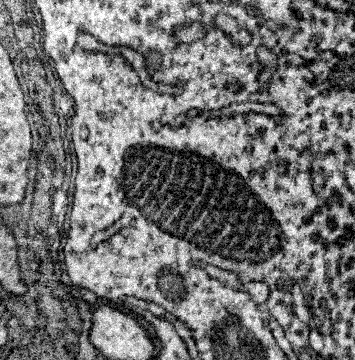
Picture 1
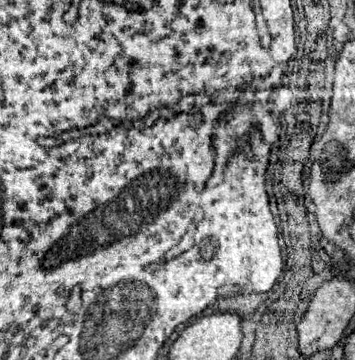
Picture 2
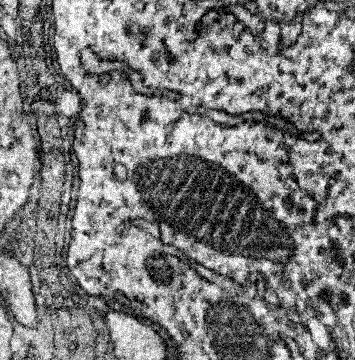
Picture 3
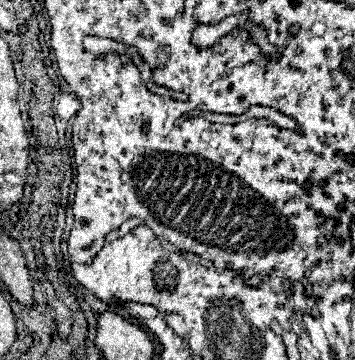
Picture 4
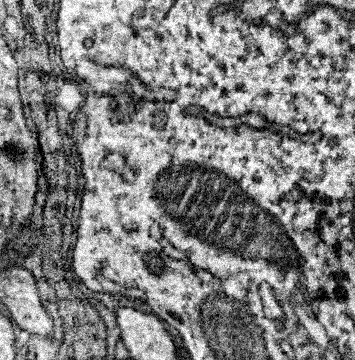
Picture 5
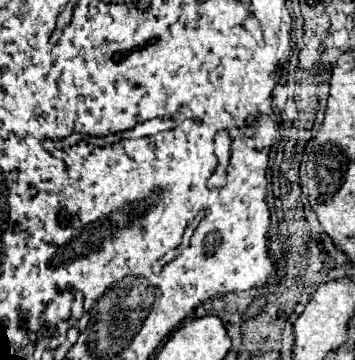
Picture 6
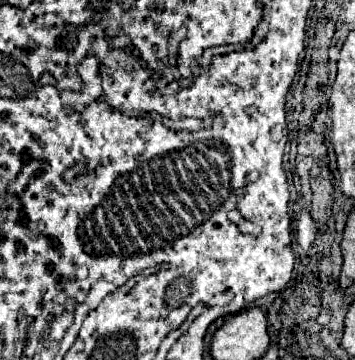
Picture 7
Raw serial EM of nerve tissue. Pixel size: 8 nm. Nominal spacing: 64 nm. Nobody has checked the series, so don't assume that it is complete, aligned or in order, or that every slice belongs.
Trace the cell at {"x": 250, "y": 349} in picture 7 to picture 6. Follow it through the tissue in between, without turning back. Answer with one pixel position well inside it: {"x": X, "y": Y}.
{"x": 197, "y": 347}

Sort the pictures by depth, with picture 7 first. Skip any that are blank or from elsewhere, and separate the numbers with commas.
7, 1, 4, 3, 5, 2, 6

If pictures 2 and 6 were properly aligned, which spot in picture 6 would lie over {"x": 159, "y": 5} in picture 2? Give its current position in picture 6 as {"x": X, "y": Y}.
{"x": 156, "y": 4}

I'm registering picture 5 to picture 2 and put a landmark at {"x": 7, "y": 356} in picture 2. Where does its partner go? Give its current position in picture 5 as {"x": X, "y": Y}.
{"x": 338, "y": 358}

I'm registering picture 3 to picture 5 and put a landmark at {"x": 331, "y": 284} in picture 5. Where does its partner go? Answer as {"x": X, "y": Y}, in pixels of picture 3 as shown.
{"x": 334, "y": 285}

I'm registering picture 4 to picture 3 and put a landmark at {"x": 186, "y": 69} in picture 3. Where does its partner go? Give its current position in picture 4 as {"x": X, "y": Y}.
{"x": 191, "y": 72}

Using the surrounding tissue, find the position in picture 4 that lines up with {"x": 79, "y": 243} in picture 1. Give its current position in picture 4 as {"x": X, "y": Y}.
{"x": 81, "y": 240}

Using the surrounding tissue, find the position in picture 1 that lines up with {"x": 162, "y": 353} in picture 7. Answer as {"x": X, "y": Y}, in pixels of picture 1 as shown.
{"x": 191, "y": 350}

